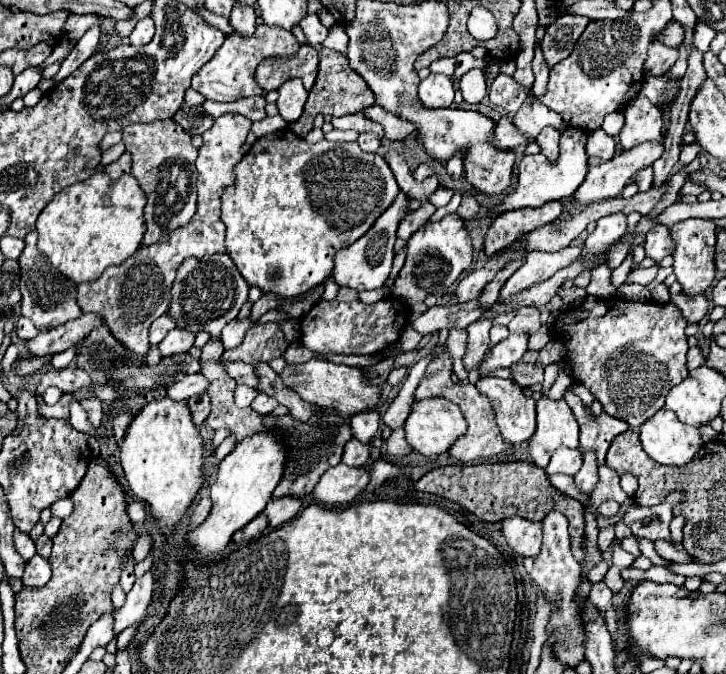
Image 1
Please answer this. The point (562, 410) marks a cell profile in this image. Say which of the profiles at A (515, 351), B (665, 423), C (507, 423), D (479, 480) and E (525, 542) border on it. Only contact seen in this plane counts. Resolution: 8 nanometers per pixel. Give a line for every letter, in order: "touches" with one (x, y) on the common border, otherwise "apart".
A: apart
B: apart
C: touches (536, 421)
D: touches (536, 464)
E: apart

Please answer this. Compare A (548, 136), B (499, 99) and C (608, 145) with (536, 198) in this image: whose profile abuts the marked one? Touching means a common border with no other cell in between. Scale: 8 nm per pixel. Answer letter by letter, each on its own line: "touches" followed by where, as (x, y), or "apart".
A: touches (558, 154)
B: apart
C: touches (585, 150)

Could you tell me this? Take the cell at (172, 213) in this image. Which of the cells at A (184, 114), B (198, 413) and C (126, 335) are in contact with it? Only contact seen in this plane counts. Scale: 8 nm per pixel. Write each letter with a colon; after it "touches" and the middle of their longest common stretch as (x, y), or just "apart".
A: touches (181, 126)
B: apart
C: touches (195, 207)

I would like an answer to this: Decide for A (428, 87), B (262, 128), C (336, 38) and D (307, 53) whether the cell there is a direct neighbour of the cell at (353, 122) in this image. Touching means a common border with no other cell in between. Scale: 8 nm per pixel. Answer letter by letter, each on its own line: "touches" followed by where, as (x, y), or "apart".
A: apart
B: apart
C: apart
D: apart

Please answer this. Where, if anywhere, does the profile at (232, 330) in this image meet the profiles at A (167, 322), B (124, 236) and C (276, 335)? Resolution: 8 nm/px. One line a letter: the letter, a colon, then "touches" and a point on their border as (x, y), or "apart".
A: apart
B: apart
C: touches (242, 340)

